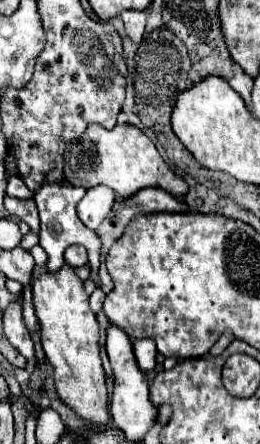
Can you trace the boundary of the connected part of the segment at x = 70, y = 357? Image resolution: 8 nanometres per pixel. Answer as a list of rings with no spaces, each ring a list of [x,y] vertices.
[[[66,264],[60,272],[46,272],[32,282],[32,296],[40,322],[42,348],[52,366],[58,398],[92,428],[104,428],[108,422],[108,390],[100,362],[98,322],[88,306],[88,294],[84,292],[82,280],[76,276],[74,268]]]

